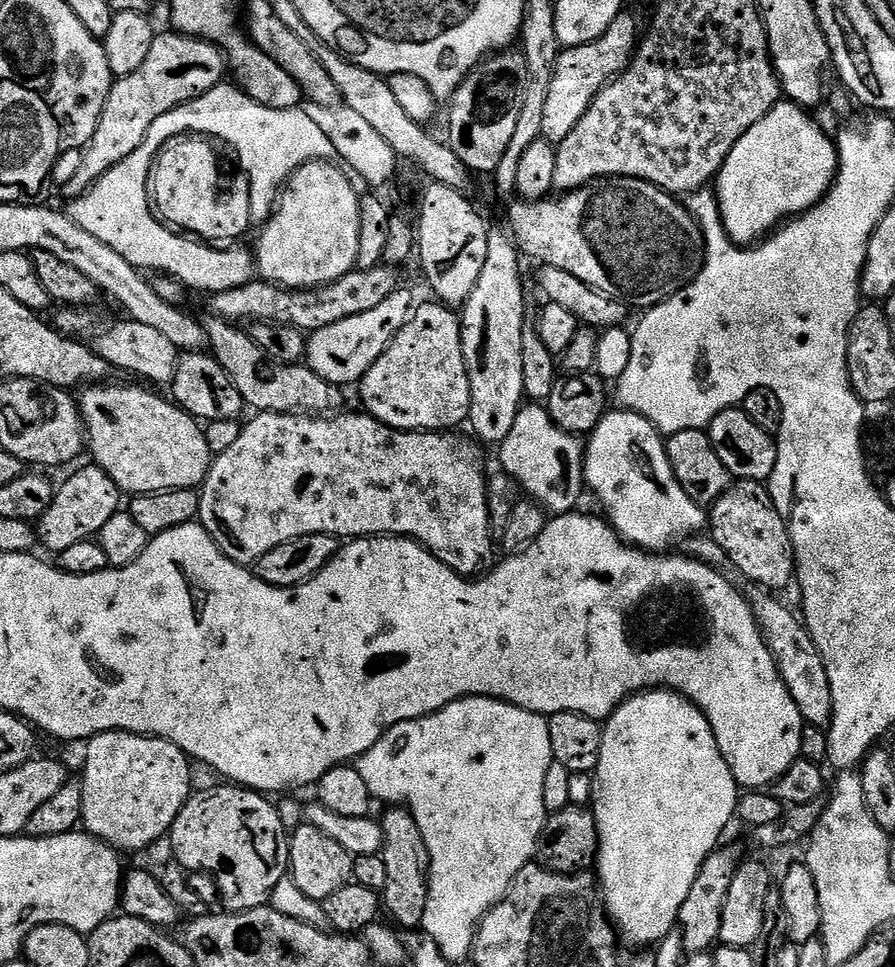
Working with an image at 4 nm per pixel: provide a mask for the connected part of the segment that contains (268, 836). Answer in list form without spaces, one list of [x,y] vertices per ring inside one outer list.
[[[221,783],[221,788],[204,788],[193,791],[188,801],[182,806],[178,818],[172,824],[170,841],[171,855],[184,871],[209,872],[216,879],[216,888],[220,891],[223,907],[230,912],[245,912],[255,908],[265,907],[272,899],[274,886],[286,879],[288,868],[289,833],[280,817],[280,809],[271,804],[267,795],[254,792],[251,788],[233,786],[231,783]]]

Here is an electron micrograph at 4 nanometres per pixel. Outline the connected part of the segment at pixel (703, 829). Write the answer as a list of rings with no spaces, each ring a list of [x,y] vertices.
[[[657,688],[647,692],[638,692],[628,697],[623,704],[619,704],[616,711],[608,717],[603,725],[604,737],[602,738],[602,750],[598,758],[598,766],[592,776],[592,803],[591,812],[598,826],[598,838],[600,848],[596,852],[594,865],[595,875],[598,877],[598,887],[602,893],[604,907],[608,913],[608,919],[612,921],[619,939],[633,944],[633,949],[640,950],[643,944],[656,944],[663,936],[673,935],[677,927],[682,902],[686,902],[686,894],[690,894],[690,886],[694,886],[694,878],[698,878],[698,870],[702,862],[715,852],[721,843],[720,835],[728,828],[732,816],[738,812],[738,785],[726,758],[722,758],[722,750],[718,750],[718,742],[714,738],[714,730],[708,719],[702,714],[702,710],[693,700],[688,700],[666,688]]]

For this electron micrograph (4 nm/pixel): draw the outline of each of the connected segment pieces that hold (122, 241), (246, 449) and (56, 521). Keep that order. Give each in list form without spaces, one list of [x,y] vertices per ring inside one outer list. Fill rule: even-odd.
[[[221,82],[206,94],[162,114],[162,118],[150,126],[150,134],[146,134],[142,146],[138,146],[130,158],[106,170],[96,185],[71,205],[70,215],[82,230],[94,234],[98,242],[106,242],[106,246],[122,254],[126,262],[149,273],[171,276],[185,289],[215,294],[246,286],[254,279],[254,256],[220,256],[216,252],[204,252],[204,249],[196,248],[196,244],[184,244],[183,240],[168,236],[164,228],[156,228],[156,224],[152,224],[152,216],[148,216],[148,208],[144,208],[144,172],[148,172],[148,159],[159,148],[160,140],[184,128],[220,132],[220,136],[232,140],[236,148],[240,148],[244,168],[252,172],[253,203],[261,222],[272,215],[284,185],[303,164],[311,160],[324,160],[335,165],[341,163],[330,138],[322,134],[322,129],[304,113],[303,107],[274,110],[250,98],[235,83]]]
[[[261,412],[253,415],[253,420],[241,427],[234,446],[230,446],[230,450],[219,453],[213,459],[212,468],[199,489],[198,523],[208,531],[210,538],[220,547],[222,554],[226,554],[226,558],[230,558],[235,564],[245,566],[255,565],[256,561],[262,558],[262,554],[274,550],[274,546],[303,536],[314,534],[326,534],[337,538],[403,536],[409,540],[415,540],[418,544],[423,544],[432,555],[437,556],[446,567],[460,576],[479,577],[489,567],[488,559],[492,556],[492,543],[494,543],[492,523],[488,513],[488,476],[486,471],[484,472],[484,460],[480,457],[481,445],[473,442],[467,435],[464,437],[456,436],[460,434],[445,434],[444,432],[400,432],[396,428],[378,422],[370,415],[357,412],[352,412],[349,416],[332,414],[327,418],[290,412]]]
[[[89,464],[59,485],[50,510],[38,522],[41,545],[58,554],[77,542],[99,535],[102,526],[121,509],[120,499],[122,493],[114,480],[100,467]]]

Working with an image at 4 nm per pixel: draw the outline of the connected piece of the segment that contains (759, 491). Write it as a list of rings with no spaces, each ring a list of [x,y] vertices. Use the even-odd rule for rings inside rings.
[[[736,480],[710,506],[710,535],[730,556],[734,566],[738,566],[748,580],[767,590],[784,588],[793,583],[796,575],[796,555],[792,552],[792,539],[782,514],[774,506],[767,487],[758,480]]]

